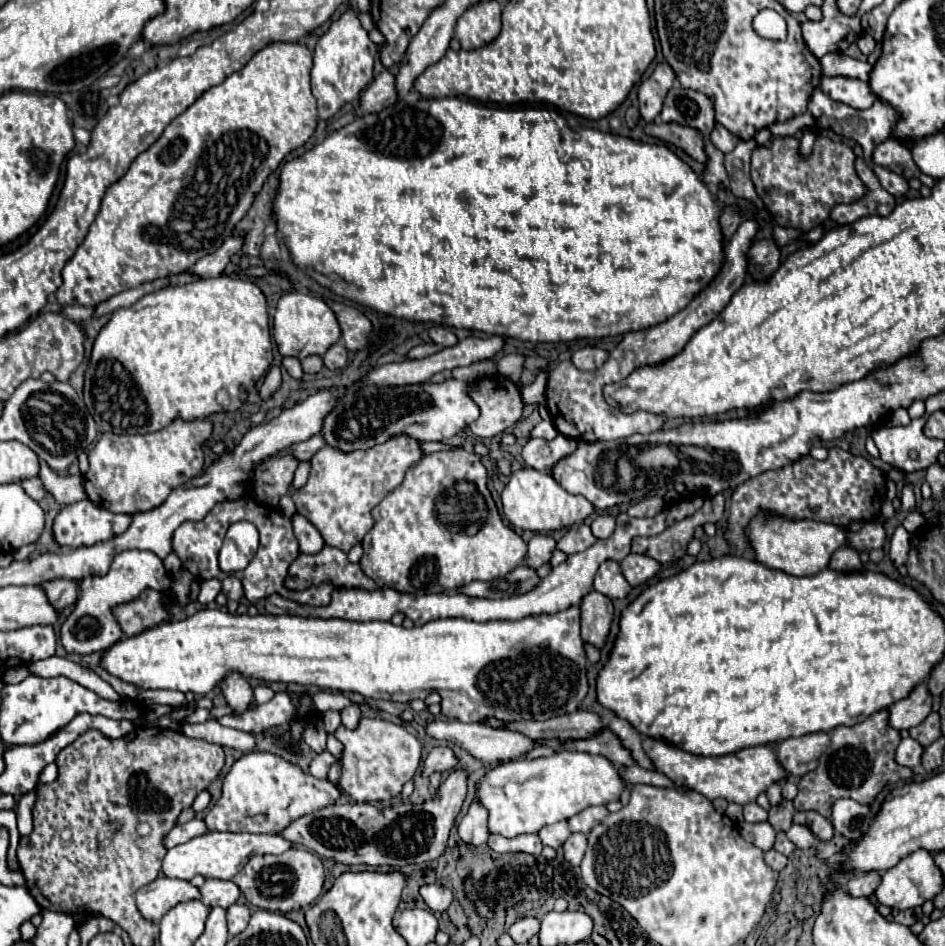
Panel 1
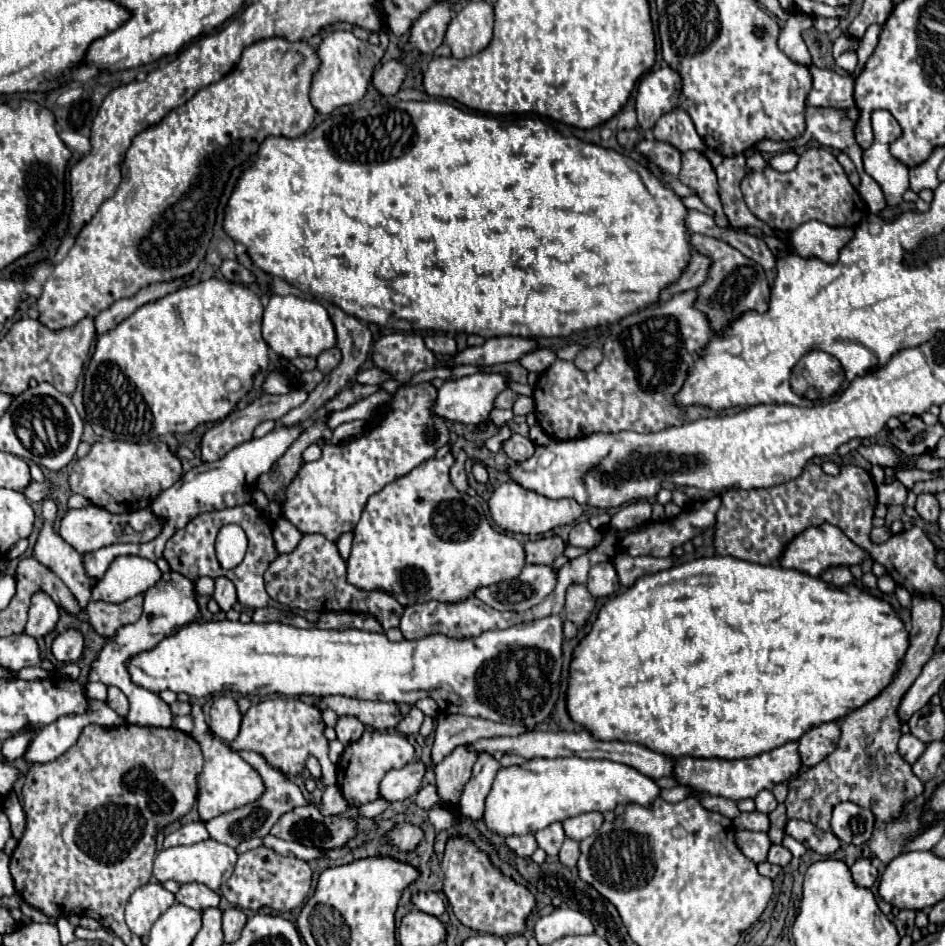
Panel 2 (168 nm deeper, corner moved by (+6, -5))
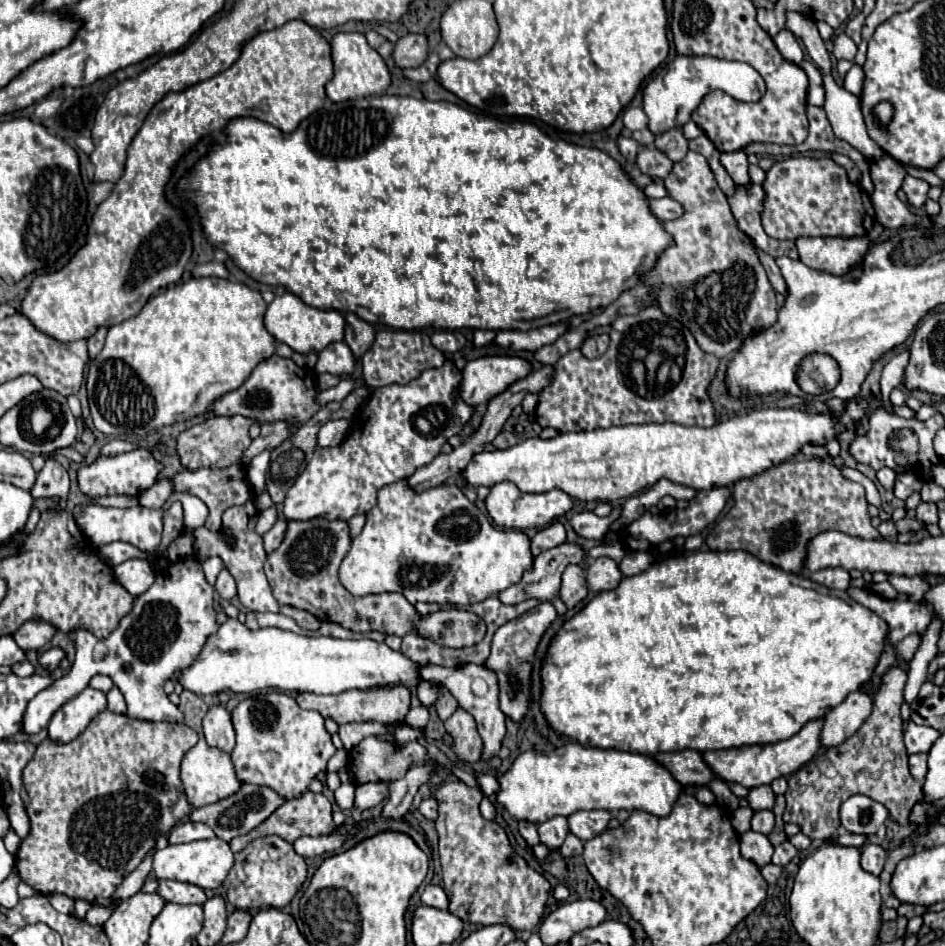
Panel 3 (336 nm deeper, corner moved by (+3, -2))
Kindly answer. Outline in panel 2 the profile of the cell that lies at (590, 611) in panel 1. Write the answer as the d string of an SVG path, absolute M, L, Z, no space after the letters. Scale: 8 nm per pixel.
M572 585L566 593L564 619L572 621L576 627L584 627L596 607L596 599L590 595L586 585Z

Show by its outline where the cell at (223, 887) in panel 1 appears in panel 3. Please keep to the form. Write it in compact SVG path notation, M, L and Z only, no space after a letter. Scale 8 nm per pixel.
M159 880L157 894L163 896L165 902L175 904L205 904L207 896L199 886L179 882L179 880Z

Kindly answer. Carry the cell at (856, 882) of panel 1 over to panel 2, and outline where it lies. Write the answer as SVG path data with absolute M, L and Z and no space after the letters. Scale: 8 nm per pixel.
M858 859L854 865L852 865L852 879L858 887L872 887L874 881L878 879L878 869L870 863L870 859Z

